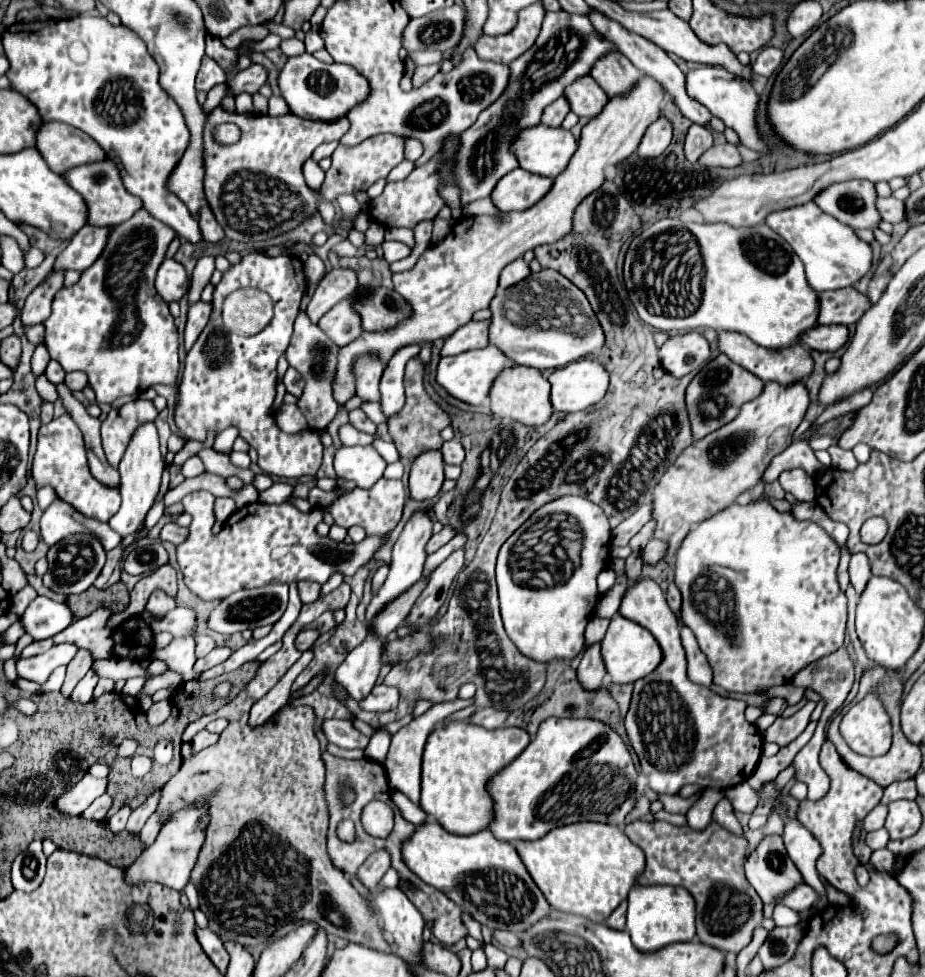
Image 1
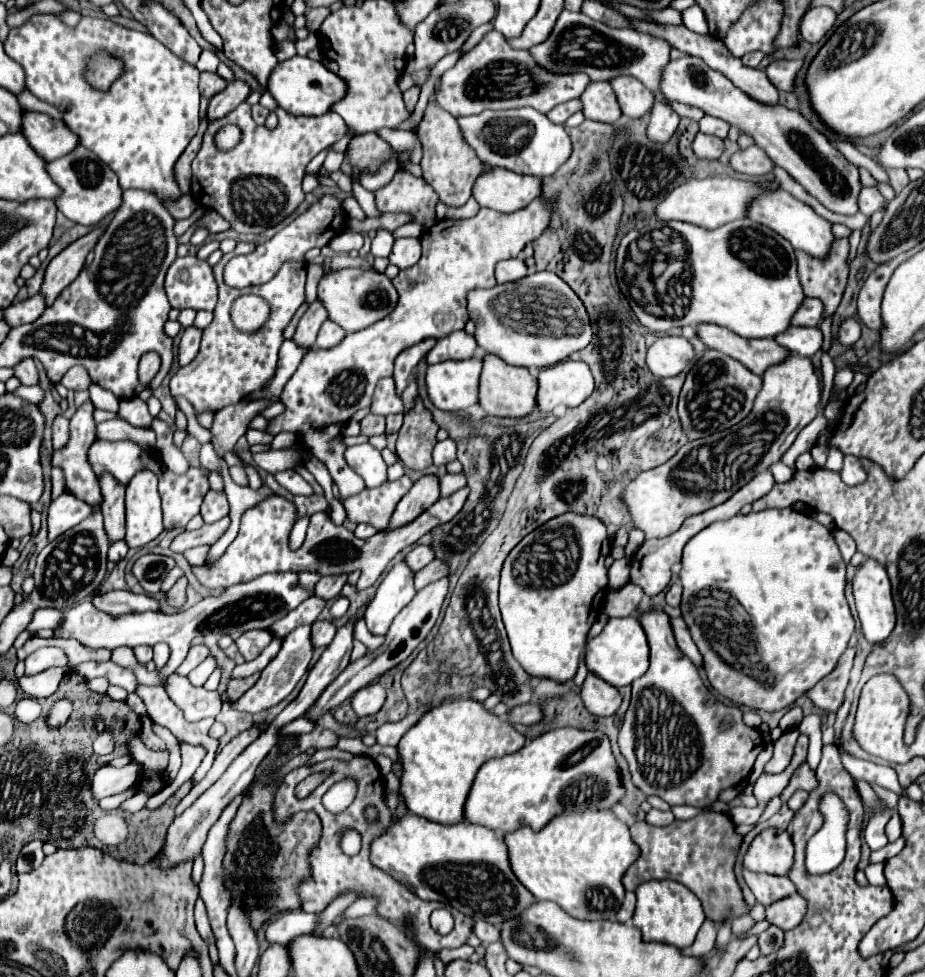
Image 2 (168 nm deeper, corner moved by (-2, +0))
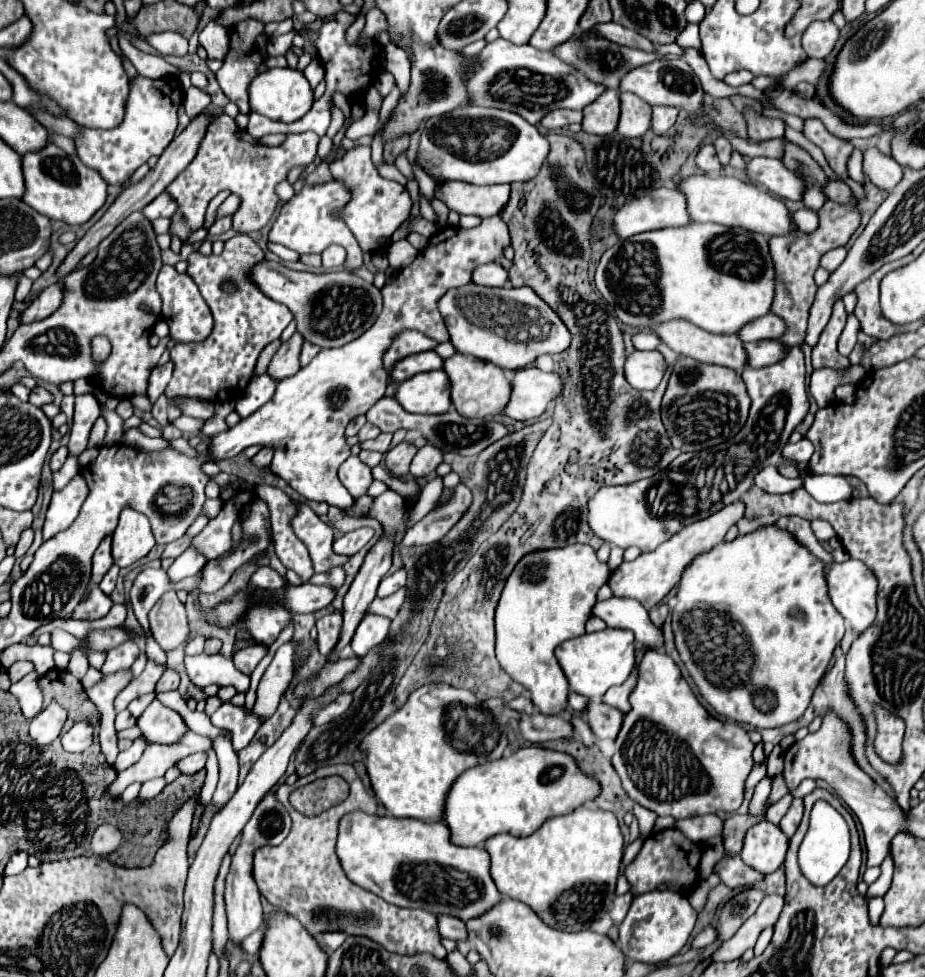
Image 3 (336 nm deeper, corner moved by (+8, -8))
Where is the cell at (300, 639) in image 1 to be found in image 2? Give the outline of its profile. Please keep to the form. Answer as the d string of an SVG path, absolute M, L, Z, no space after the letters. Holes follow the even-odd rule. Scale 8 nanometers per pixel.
M316 620L312 624L312 646L314 648L326 648L332 638L336 634L336 626L330 622L330 620Z

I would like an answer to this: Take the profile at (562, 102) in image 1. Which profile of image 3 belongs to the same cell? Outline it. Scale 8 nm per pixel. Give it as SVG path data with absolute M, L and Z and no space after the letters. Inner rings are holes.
M552 110L550 114L546 114L540 124L546 130L558 130L558 128L566 128L572 122L582 122L582 112L580 110Z

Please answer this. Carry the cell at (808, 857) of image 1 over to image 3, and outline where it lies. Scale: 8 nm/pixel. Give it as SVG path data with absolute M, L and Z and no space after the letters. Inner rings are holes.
M816 802L810 813L809 828L798 852L802 874L812 884L824 886L840 872L840 868L848 860L848 854L850 854L850 832L846 820L828 802Z

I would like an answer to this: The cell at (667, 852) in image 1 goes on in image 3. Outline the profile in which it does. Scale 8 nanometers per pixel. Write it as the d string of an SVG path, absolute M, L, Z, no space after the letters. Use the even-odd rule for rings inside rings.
M670 828L662 832L654 832L642 846L640 854L626 868L626 878L632 884L632 894L638 896L642 892L650 892L660 884L670 884L674 890L688 894L698 880L698 864L700 864L702 848L700 844L690 842L680 830Z

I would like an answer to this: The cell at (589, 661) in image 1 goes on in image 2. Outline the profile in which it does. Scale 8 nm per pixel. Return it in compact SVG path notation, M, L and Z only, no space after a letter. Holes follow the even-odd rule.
M592 672L584 680L580 696L586 708L596 716L612 716L622 702L620 692L612 688L612 684L604 684L604 680L592 676Z

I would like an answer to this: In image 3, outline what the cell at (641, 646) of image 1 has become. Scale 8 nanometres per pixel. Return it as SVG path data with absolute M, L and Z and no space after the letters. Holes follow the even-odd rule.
M606 628L566 640L554 650L554 654L568 678L570 690L590 698L592 702L600 702L610 686L622 684L630 676L634 668L634 634L630 630Z

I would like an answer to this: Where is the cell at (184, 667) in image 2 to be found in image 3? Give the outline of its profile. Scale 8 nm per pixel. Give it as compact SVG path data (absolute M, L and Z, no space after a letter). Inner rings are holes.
M168 668L168 670L162 674L162 678L158 680L158 684L156 684L156 694L158 694L158 692L176 690L176 688L178 688L178 682L180 682L178 672L174 672L174 670L170 670L170 668Z

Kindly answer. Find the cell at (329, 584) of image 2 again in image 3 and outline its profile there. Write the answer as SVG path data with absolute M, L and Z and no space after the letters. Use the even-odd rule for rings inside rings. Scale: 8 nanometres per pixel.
M342 566L338 568L332 568L330 572L322 572L322 574L314 574L310 578L312 584L330 584L332 588L340 588L344 584L344 578L346 578L346 572Z

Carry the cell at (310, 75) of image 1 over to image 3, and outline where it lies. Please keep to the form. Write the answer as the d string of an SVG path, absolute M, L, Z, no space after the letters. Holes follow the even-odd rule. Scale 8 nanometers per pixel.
M272 68L260 72L250 82L250 110L270 120L278 120L278 122L300 120L312 108L312 102L314 102L314 94L310 90L308 80L304 78L302 72L292 68Z

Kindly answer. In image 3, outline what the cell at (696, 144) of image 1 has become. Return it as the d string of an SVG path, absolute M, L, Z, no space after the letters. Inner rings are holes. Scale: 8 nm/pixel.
M706 142L706 144L700 146L700 150L696 154L696 164L706 174L718 174L722 170L722 164L718 162L718 156L716 156L714 146L710 142Z

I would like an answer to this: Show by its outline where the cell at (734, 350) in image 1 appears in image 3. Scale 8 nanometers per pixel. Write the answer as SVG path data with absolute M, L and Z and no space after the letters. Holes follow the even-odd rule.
M668 320L668 322L658 324L652 330L668 348L678 352L680 356L688 356L688 358L694 358L694 360L706 362L706 364L726 366L726 368L732 368L732 370L744 370L746 368L746 352L742 348L742 342L740 342L738 336L712 334L712 332L706 332L706 330L690 324L688 320Z

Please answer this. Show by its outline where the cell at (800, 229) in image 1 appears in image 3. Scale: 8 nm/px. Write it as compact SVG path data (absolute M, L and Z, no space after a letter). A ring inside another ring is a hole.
M694 174L684 178L676 190L686 196L686 208L690 212L692 222L716 222L728 228L746 228L750 232L758 232L764 236L780 236L792 230L792 214L784 206L782 200L772 194L756 188L750 182L742 182L734 176L708 176Z

